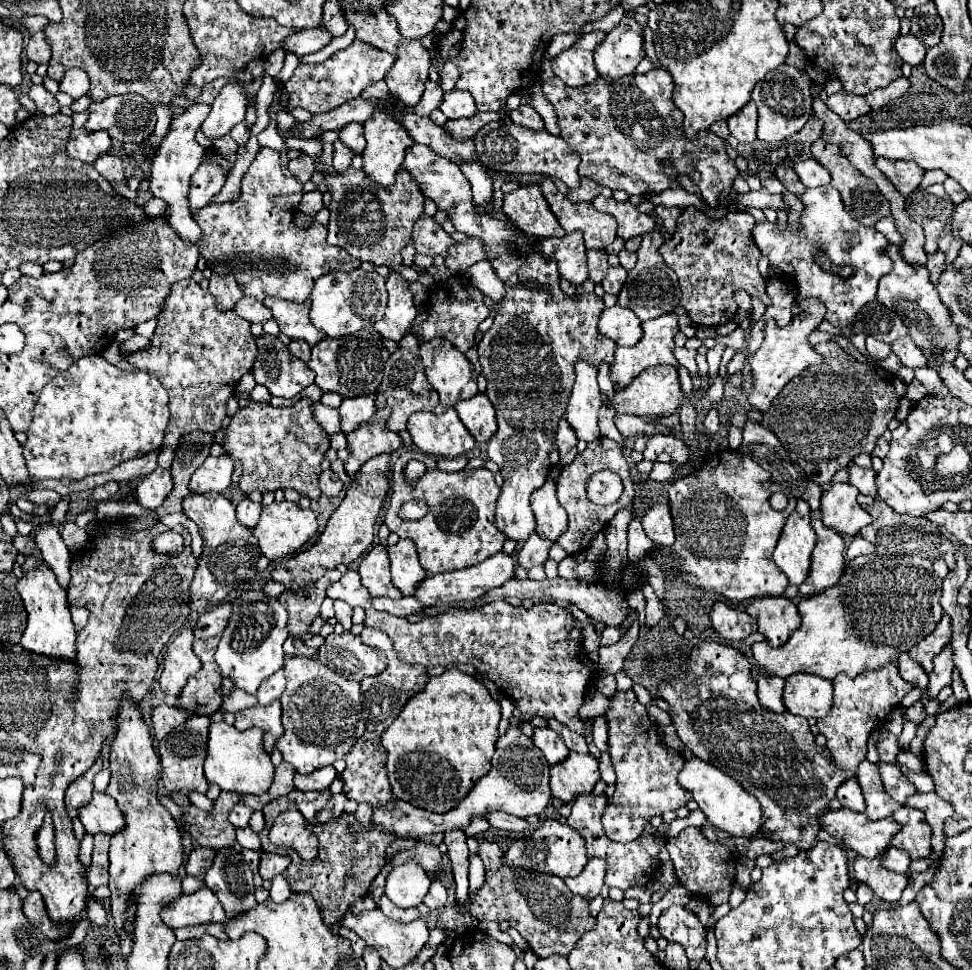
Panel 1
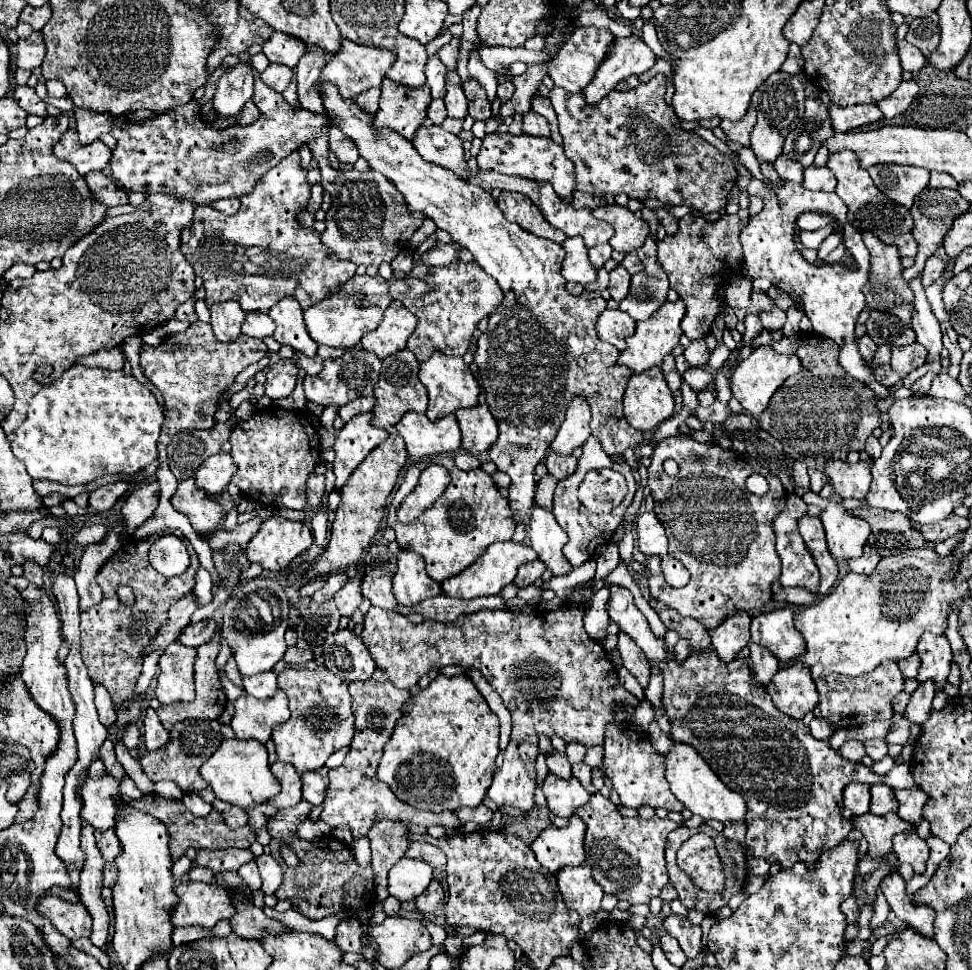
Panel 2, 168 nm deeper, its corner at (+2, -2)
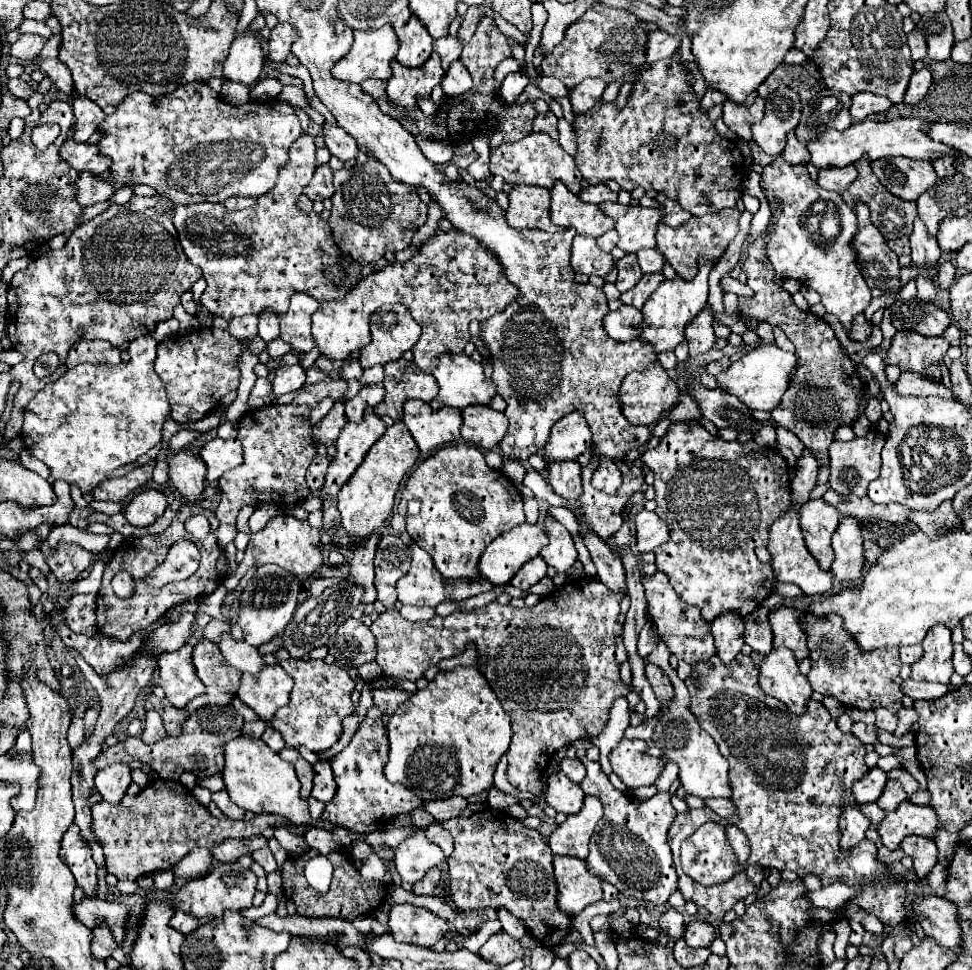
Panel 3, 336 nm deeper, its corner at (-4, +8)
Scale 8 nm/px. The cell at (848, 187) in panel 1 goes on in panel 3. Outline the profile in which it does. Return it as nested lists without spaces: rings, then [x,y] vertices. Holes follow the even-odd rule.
[[[863,155],[857,163],[855,169],[859,171],[859,177],[847,187],[847,191],[843,193],[843,199],[853,207],[857,201],[865,203],[871,209],[871,223],[885,235],[885,239],[895,239],[895,237],[903,237],[903,235],[911,235],[913,231],[913,219],[917,217],[917,205],[903,201],[895,195],[891,195],[875,177],[875,173],[871,171],[871,161],[867,159],[867,155]]]

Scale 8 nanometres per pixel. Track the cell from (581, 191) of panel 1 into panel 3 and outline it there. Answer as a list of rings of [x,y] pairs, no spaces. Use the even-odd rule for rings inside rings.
[[[599,183],[599,185],[593,185],[593,187],[583,189],[583,191],[579,193],[579,199],[581,199],[581,201],[587,201],[587,203],[617,202],[618,194],[611,191],[607,185]]]

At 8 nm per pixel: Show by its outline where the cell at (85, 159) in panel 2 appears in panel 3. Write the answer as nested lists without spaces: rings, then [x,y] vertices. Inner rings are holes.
[[[67,139],[59,155],[75,169],[75,171],[91,171],[95,175],[103,175],[111,167],[111,159],[103,157],[97,143],[77,143],[75,139]]]

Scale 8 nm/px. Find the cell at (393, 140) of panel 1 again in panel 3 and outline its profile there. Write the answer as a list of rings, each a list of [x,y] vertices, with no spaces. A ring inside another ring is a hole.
[[[431,53],[429,61],[417,69],[409,69],[399,65],[397,61],[391,63],[393,75],[387,83],[389,103],[395,107],[403,107],[407,111],[419,107],[419,99],[429,99],[435,85],[441,83],[445,77],[439,55]]]

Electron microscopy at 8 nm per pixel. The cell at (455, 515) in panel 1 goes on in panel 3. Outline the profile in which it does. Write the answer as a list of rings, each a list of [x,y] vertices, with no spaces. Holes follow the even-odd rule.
[[[459,441],[439,447],[431,457],[419,463],[405,481],[397,509],[407,509],[411,499],[421,499],[421,511],[407,515],[407,533],[431,555],[435,567],[447,579],[479,577],[477,561],[485,547],[501,533],[525,523],[523,497],[501,473],[487,467],[479,447]]]

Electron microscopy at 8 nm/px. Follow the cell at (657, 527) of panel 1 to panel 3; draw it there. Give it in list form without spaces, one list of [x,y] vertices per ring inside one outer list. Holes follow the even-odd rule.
[[[639,511],[635,515],[635,529],[637,529],[637,551],[653,551],[655,547],[667,543],[669,529],[667,523],[655,511]]]

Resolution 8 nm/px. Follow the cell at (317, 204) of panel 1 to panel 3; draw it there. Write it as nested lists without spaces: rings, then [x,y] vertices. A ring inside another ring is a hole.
[[[321,165],[321,167],[317,167],[311,183],[305,187],[303,193],[305,193],[311,201],[323,201],[323,199],[331,197],[333,191],[335,191],[331,181],[333,181],[333,171],[331,171],[331,167],[329,167],[329,165]]]

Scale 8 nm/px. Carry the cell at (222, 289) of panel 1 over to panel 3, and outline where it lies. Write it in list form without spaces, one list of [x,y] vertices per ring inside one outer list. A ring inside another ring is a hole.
[[[243,315],[243,317],[231,317],[229,321],[229,333],[237,339],[249,339],[257,335],[257,317],[255,315]]]

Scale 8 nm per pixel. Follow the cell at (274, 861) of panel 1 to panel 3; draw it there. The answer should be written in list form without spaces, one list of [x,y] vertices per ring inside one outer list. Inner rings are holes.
[[[263,847],[263,849],[257,849],[253,855],[251,855],[267,873],[271,873],[271,871],[277,871],[279,867],[277,867],[277,861],[275,861],[275,857],[273,857],[273,853],[271,853],[271,849],[269,847]]]

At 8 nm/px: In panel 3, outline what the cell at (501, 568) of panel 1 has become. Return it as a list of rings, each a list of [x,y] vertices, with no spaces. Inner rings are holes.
[[[523,523],[499,537],[495,537],[483,551],[477,571],[493,585],[505,585],[521,569],[523,563],[537,557],[547,545],[543,525]]]

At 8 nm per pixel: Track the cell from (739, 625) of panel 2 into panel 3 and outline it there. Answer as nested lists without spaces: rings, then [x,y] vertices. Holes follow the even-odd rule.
[[[737,611],[719,615],[711,621],[711,633],[715,639],[717,655],[721,657],[723,663],[731,663],[745,643],[743,623],[745,623],[745,617],[741,617]]]

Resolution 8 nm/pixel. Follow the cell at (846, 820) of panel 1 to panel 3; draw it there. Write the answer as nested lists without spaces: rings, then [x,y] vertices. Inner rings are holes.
[[[903,801],[895,811],[885,813],[885,819],[877,827],[879,837],[887,849],[897,849],[907,835],[935,835],[939,821],[931,807],[919,807],[911,801]]]

